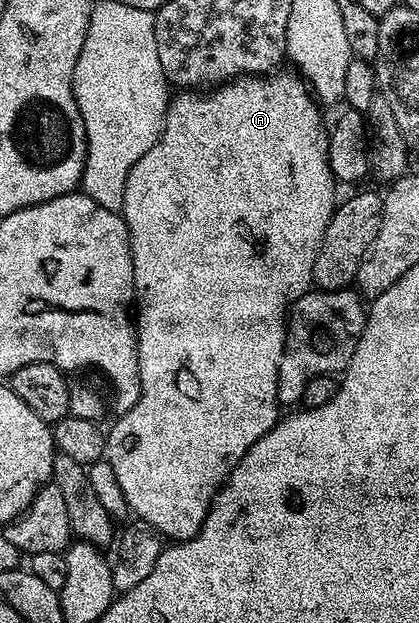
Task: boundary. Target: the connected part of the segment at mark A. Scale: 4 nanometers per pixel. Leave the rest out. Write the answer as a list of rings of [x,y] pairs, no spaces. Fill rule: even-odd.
[[[274,71],[264,75],[255,77],[236,77],[233,81],[226,81],[224,85],[210,88],[208,91],[181,91],[176,94],[169,102],[169,110],[165,112],[165,126],[161,132],[161,137],[155,143],[155,147],[151,147],[151,151],[147,151],[147,155],[143,155],[143,159],[139,159],[139,163],[135,163],[135,167],[131,167],[131,171],[127,175],[127,191],[123,191],[123,207],[120,212],[125,218],[125,226],[129,229],[129,246],[133,252],[133,288],[135,290],[135,332],[137,334],[137,358],[139,359],[139,379],[141,380],[141,394],[139,395],[139,403],[135,403],[135,407],[131,407],[131,411],[121,413],[118,421],[113,426],[108,427],[107,436],[105,438],[104,460],[109,461],[109,469],[113,472],[113,477],[117,480],[117,485],[121,488],[121,493],[125,496],[125,501],[129,504],[129,509],[134,513],[138,522],[147,524],[156,529],[162,538],[168,539],[170,542],[190,541],[197,532],[203,527],[205,516],[208,515],[213,500],[217,498],[217,493],[222,485],[225,484],[231,471],[239,463],[239,459],[243,459],[243,455],[255,443],[259,443],[259,439],[263,439],[263,435],[267,435],[267,431],[271,431],[271,427],[275,427],[279,420],[279,402],[277,399],[277,372],[279,371],[279,363],[281,356],[285,350],[285,326],[290,308],[293,302],[298,301],[303,294],[310,292],[313,285],[313,264],[317,258],[317,252],[321,246],[323,235],[327,231],[329,221],[333,217],[333,210],[339,204],[339,196],[337,197],[337,189],[335,186],[335,178],[332,169],[329,166],[329,134],[327,125],[321,122],[322,106],[315,100],[310,88],[305,84],[304,77],[296,72],[281,73],[282,71]]]

